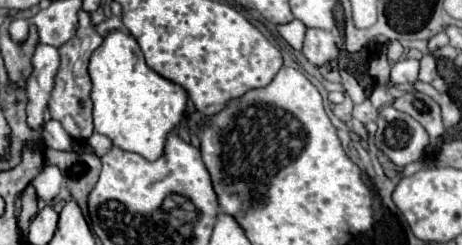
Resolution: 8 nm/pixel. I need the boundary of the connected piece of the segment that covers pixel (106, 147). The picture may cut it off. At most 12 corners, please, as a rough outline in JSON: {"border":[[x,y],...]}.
{"border":[[94,133],[88,145],[98,157],[106,155],[112,147],[106,135]]}

